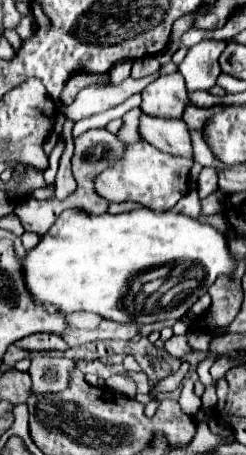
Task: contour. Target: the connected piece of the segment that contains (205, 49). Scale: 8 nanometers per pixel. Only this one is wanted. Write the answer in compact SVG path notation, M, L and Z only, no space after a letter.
M206 40L190 48L184 62L178 66L178 72L186 80L188 92L196 90L210 90L216 86L216 78L220 76L220 64L218 58L226 44L222 40Z

